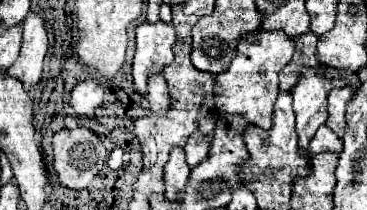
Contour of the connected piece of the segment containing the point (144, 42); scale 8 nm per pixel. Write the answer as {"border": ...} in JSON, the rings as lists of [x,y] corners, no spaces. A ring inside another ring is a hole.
{"border":[[[156,22],[156,24],[140,24],[136,28],[136,54],[132,62],[134,86],[140,96],[144,96],[148,88],[148,74],[158,74],[174,60],[174,28]]]}

